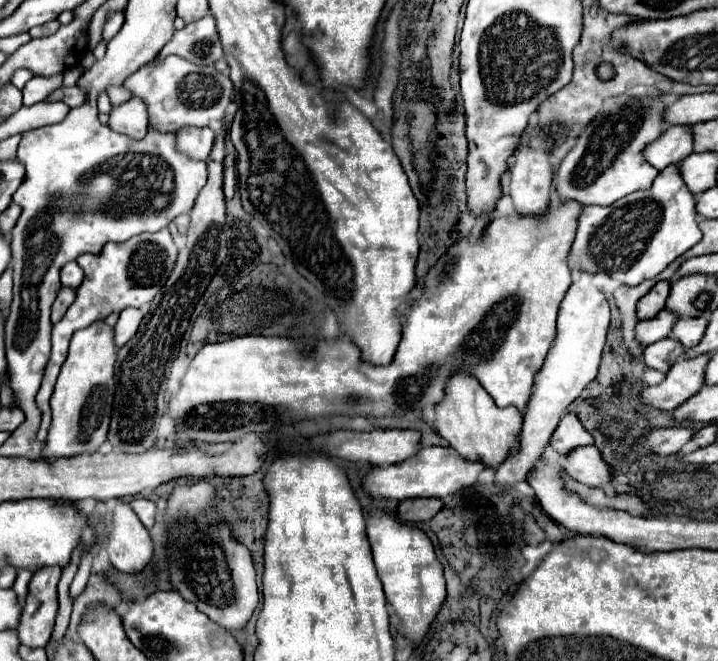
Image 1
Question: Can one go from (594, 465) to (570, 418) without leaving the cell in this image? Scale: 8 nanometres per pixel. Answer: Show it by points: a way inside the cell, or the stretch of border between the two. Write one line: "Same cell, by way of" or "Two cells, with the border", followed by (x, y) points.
Two cells, with the border (559, 457), (568, 455), (570, 452), (572, 452), (574, 448), (581, 448), (582, 446), (594, 444)

